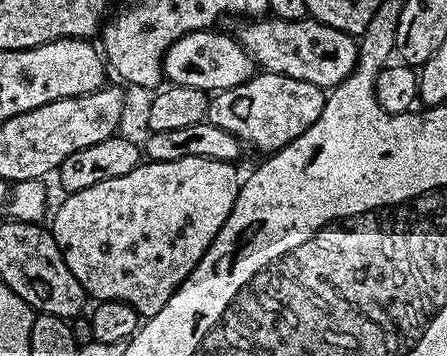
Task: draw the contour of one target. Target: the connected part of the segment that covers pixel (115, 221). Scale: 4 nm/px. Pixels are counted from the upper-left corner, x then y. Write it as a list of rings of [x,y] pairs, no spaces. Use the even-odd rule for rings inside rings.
[[[194,156],[175,162],[149,160],[138,164],[131,174],[107,178],[107,182],[95,182],[95,186],[87,186],[82,192],[68,193],[57,213],[56,208],[52,213],[51,231],[67,270],[79,278],[86,297],[94,296],[97,302],[127,302],[141,318],[159,314],[171,294],[195,270],[211,242],[215,242],[215,234],[223,230],[223,222],[227,222],[243,183],[242,177],[237,177],[237,166],[228,160]]]

